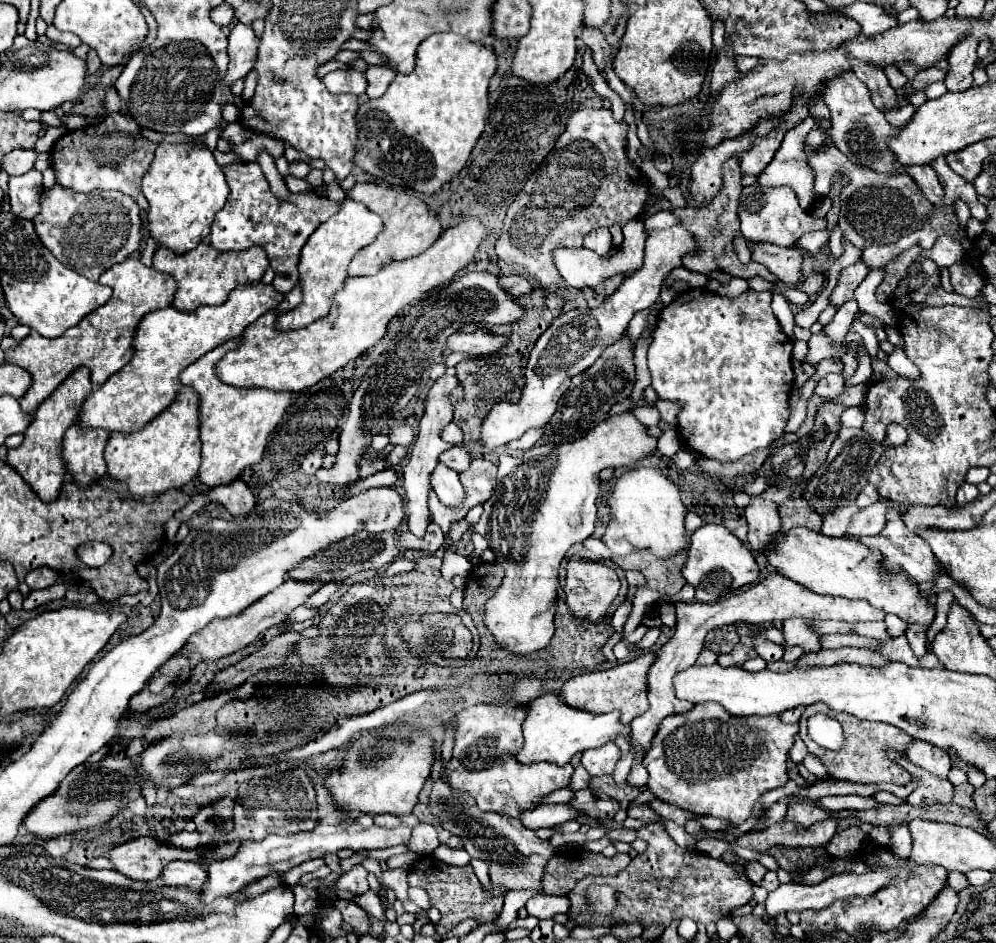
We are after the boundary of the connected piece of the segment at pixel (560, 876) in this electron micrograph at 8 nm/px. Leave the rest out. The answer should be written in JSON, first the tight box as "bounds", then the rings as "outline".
{"bounds":[541,847,631,895],"outline":[[[569,847],[559,851],[547,861],[541,893],[547,895],[569,895],[575,889],[575,883],[585,879],[587,875],[613,877],[621,873],[629,865],[631,857],[627,853],[617,853],[607,859],[601,853],[591,853],[579,847]]]}

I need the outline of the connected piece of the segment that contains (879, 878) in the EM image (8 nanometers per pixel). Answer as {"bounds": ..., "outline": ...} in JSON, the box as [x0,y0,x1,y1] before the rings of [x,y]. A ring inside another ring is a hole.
{"bounds":[767,871,909,917],"outline":[[[877,871],[877,873],[863,873],[863,875],[835,875],[829,877],[817,885],[795,885],[795,883],[787,883],[787,885],[779,885],[775,891],[769,893],[767,897],[767,917],[775,917],[777,913],[787,913],[787,911],[803,911],[803,909],[819,909],[819,907],[827,907],[831,905],[835,899],[849,899],[851,895],[859,895],[859,897],[867,897],[873,895],[875,891],[879,891],[879,887],[885,887],[891,877],[907,877],[909,871]]]}

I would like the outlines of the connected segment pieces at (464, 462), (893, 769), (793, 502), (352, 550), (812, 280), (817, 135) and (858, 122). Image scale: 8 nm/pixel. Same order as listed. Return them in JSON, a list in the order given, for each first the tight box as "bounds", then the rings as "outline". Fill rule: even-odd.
[{"bounds":[441,445,473,473],"outline":[[[463,445],[463,447],[453,447],[451,451],[445,451],[443,455],[441,455],[441,461],[447,467],[451,467],[451,469],[455,469],[457,473],[463,473],[463,471],[467,471],[467,467],[471,465],[471,461],[473,461],[473,453],[471,453],[471,447],[469,445]]]},{"bounds":[799,703,911,785],"outline":[[[817,703],[817,705],[811,705],[803,711],[801,715],[801,721],[799,721],[799,735],[803,739],[803,743],[807,745],[807,751],[811,755],[815,755],[829,771],[831,777],[835,779],[845,779],[845,781],[853,781],[853,783],[897,783],[897,785],[907,785],[911,781],[911,775],[905,773],[897,763],[893,763],[887,755],[885,755],[885,747],[891,747],[891,749],[897,749],[897,751],[905,751],[905,745],[911,741],[911,737],[897,729],[897,727],[891,727],[891,725],[885,725],[885,723],[871,723],[871,721],[861,721],[861,719],[855,719],[853,715],[847,715],[847,713],[835,713],[831,711],[829,707],[823,707],[823,703]],[[815,713],[825,713],[833,719],[837,719],[843,727],[843,733],[847,737],[847,749],[839,749],[839,751],[829,751],[829,749],[823,749],[819,747],[815,741],[811,741],[811,737],[807,735],[807,719]]]},{"bounds":[777,499,821,533],"outline":[[[787,499],[785,503],[777,505],[779,517],[783,521],[783,533],[795,529],[795,527],[807,527],[813,531],[821,531],[821,517],[817,511],[805,501],[805,499]]]},{"bounds":[291,523,445,585],"outline":[[[431,523],[423,539],[417,539],[413,533],[393,533],[393,531],[385,531],[379,535],[367,535],[367,531],[361,531],[355,539],[347,539],[347,543],[339,543],[339,547],[331,547],[331,551],[319,555],[319,559],[307,559],[307,563],[303,563],[301,569],[293,571],[291,577],[293,579],[309,579],[311,575],[323,575],[323,585],[335,579],[349,579],[355,573],[361,571],[377,571],[383,569],[385,565],[393,563],[395,555],[405,551],[405,549],[417,549],[417,551],[425,551],[425,553],[435,553],[445,541],[444,534],[437,525]]]},{"bounds":[803,271,825,297],"outline":[[[813,271],[805,281],[803,281],[803,291],[809,295],[809,297],[815,297],[821,287],[823,287],[823,281],[825,281],[825,273],[823,271]]]},{"bounds":[807,127,831,149],"outline":[[[813,127],[813,129],[811,129],[811,133],[807,135],[807,145],[809,145],[809,147],[813,147],[813,149],[815,149],[815,147],[821,147],[821,145],[823,145],[823,143],[827,143],[827,141],[831,141],[831,139],[829,139],[829,135],[827,135],[827,133],[823,133],[823,131],[819,131],[819,127]]]},{"bounds":[823,75,897,173],"outline":[[[843,75],[843,79],[835,79],[831,87],[827,87],[827,95],[823,95],[823,101],[831,109],[831,139],[835,147],[847,155],[847,159],[859,167],[873,169],[877,173],[897,173],[897,159],[891,153],[887,141],[897,135],[897,129],[891,127],[881,111],[875,111],[875,105],[869,99],[867,87],[859,83],[859,79],[853,75]]]}]

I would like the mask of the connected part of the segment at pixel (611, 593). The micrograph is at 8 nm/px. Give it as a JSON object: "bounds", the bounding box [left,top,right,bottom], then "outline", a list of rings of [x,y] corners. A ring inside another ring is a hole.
{"bounds":[565,553,621,622],"outline":[[[575,553],[567,565],[567,585],[565,585],[566,604],[571,615],[577,619],[596,622],[607,613],[613,599],[617,597],[621,582],[614,570],[602,568],[599,563]]]}

